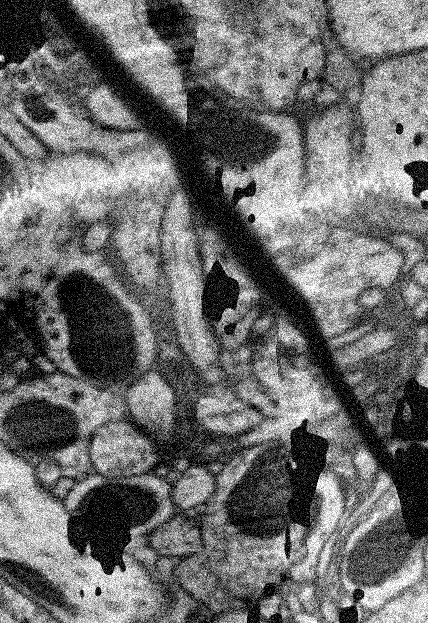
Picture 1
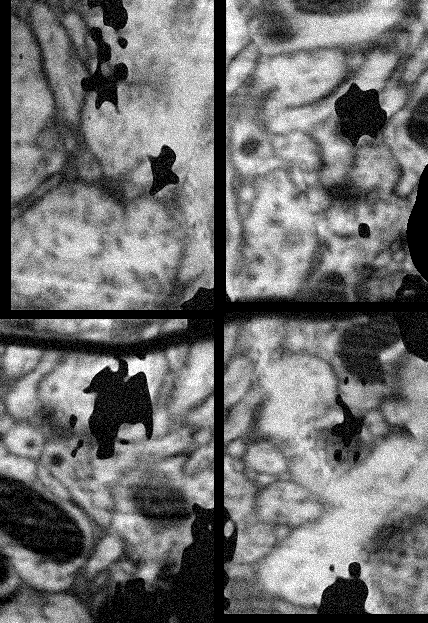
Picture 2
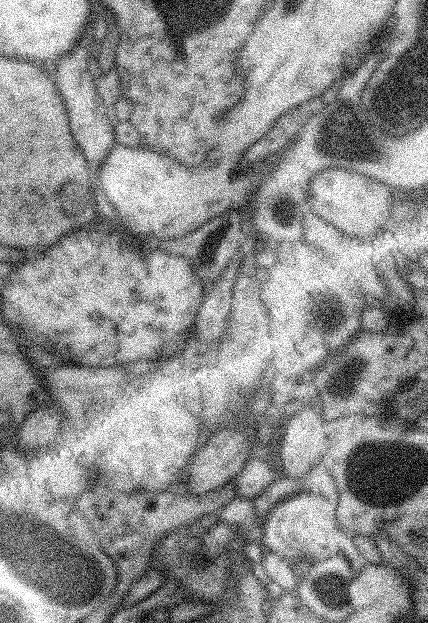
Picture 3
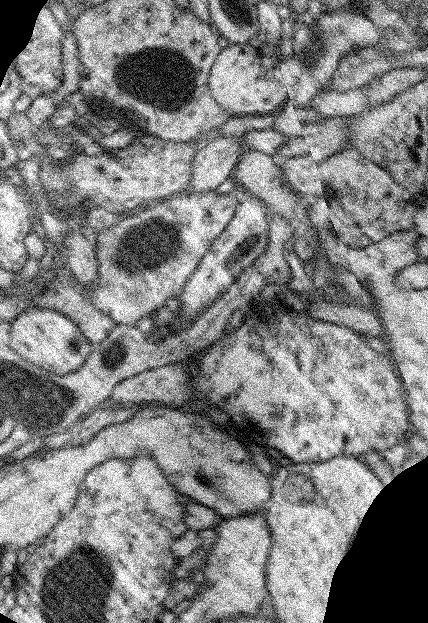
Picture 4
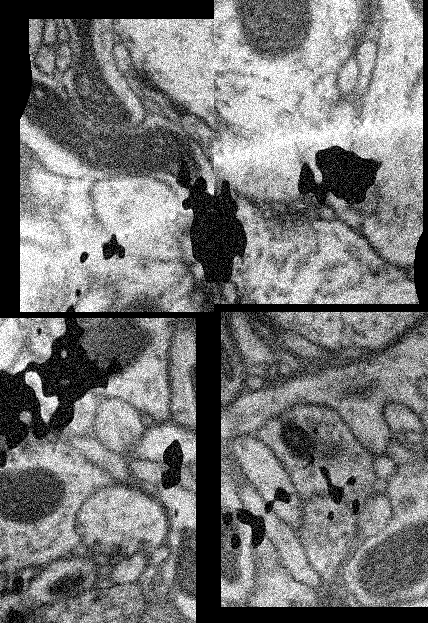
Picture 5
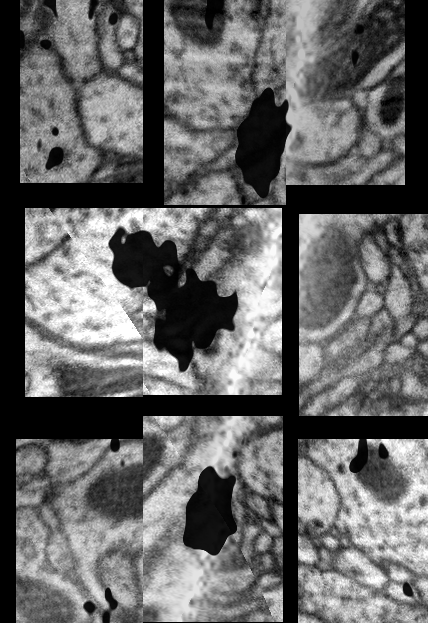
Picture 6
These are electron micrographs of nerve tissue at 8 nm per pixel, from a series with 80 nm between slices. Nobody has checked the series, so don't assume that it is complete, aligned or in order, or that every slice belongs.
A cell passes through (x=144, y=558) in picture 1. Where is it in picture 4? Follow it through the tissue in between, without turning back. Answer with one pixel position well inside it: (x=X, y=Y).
(x=239, y=17)

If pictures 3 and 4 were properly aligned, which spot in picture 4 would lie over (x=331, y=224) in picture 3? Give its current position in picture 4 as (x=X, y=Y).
(x=76, y=328)

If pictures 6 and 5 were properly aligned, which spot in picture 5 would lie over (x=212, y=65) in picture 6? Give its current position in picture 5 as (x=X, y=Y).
(x=257, y=82)

